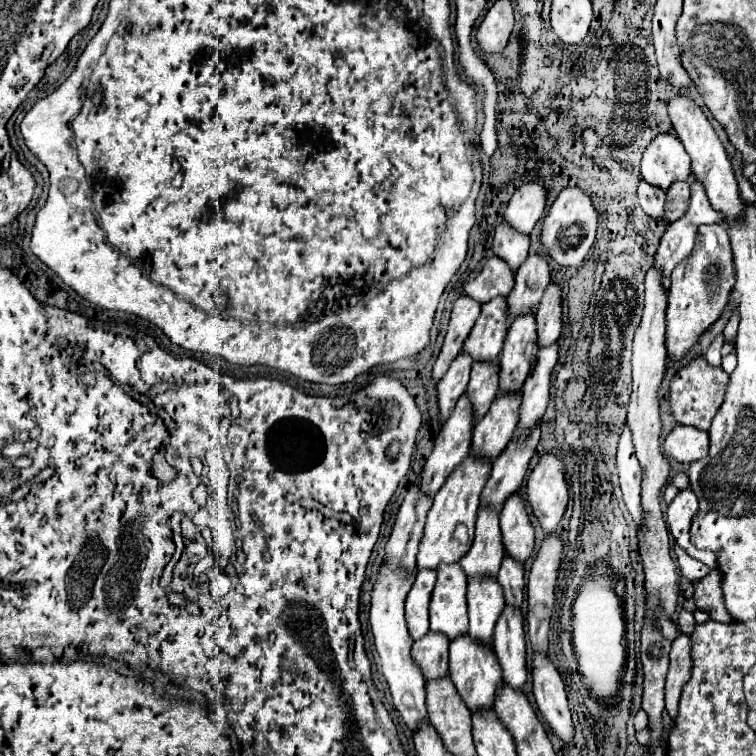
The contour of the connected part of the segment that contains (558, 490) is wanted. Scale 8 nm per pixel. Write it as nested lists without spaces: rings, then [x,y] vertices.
[[[544,454],[528,478],[528,486],[526,486],[528,502],[546,534],[554,532],[558,528],[558,522],[562,520],[562,514],[568,504],[568,486],[566,486],[564,476],[566,476],[566,466],[562,464],[562,460],[556,454]]]

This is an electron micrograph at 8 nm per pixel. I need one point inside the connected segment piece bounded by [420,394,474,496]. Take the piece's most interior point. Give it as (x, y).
(455, 438)

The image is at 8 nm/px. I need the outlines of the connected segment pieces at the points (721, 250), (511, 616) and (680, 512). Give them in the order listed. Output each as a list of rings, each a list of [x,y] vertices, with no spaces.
[[[720,224],[700,228],[694,250],[672,272],[672,288],[668,290],[666,310],[666,352],[670,362],[686,358],[700,336],[720,318],[734,288],[734,276],[734,258],[732,248],[728,246],[726,228]]]
[[[506,606],[494,628],[494,652],[504,672],[504,682],[512,688],[524,688],[526,684],[526,642],[524,642],[524,618],[518,606]]]
[[[680,490],[678,496],[674,498],[674,502],[668,506],[666,512],[666,524],[670,528],[670,534],[674,536],[676,544],[694,560],[700,560],[702,564],[706,564],[710,570],[718,568],[716,564],[716,556],[710,550],[698,550],[696,546],[692,546],[690,542],[690,524],[692,518],[698,510],[698,500],[696,496],[688,490]]]

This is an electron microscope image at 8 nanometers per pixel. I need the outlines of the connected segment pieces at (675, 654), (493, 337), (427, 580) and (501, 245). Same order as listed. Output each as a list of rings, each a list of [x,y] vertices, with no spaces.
[[[686,634],[678,636],[672,642],[672,652],[670,652],[670,672],[666,678],[666,688],[664,688],[664,702],[666,702],[666,712],[672,720],[676,720],[678,714],[678,700],[682,694],[684,684],[688,682],[690,676],[690,658],[688,658],[688,648],[690,640]]]
[[[504,296],[482,304],[480,318],[464,342],[464,352],[468,352],[474,360],[494,360],[500,354],[510,324],[506,310],[508,304]]]
[[[418,570],[412,590],[406,598],[406,622],[414,640],[428,632],[428,602],[436,584],[436,570]]]
[[[502,222],[502,224],[496,226],[492,250],[494,250],[496,256],[504,258],[514,270],[522,264],[522,260],[526,260],[528,248],[530,248],[530,238],[526,234],[516,232],[506,222]]]

